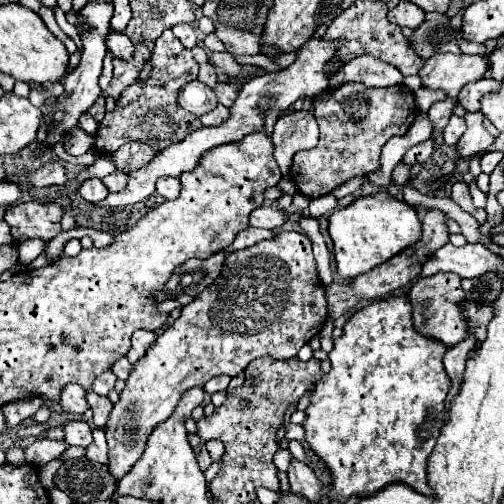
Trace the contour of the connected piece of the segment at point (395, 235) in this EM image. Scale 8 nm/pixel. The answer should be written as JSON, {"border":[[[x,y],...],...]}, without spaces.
{"border":[[[382,190],[376,194],[360,196],[346,208],[330,214],[328,234],[334,242],[334,258],[340,278],[352,280],[420,240],[422,224],[412,206],[408,206],[404,200],[396,200],[386,190]]]}

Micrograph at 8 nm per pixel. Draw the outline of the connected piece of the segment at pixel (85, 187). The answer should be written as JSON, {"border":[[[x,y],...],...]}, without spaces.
{"border":[[[98,178],[86,180],[86,182],[78,188],[78,192],[80,192],[80,196],[82,196],[84,200],[90,200],[90,202],[94,202],[94,204],[96,204],[96,202],[102,202],[104,196],[110,194],[108,188],[104,186],[104,182],[98,180]]]}

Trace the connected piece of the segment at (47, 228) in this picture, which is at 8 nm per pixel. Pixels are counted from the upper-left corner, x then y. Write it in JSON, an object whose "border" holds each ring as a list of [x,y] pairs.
{"border":[[[24,202],[6,210],[4,220],[12,228],[14,242],[24,242],[30,238],[40,238],[48,242],[60,232],[62,208],[60,204],[40,204]]]}

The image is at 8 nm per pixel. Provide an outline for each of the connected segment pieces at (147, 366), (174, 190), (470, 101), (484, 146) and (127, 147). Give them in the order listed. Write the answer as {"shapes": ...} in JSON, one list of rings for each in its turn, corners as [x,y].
{"shapes":[[[[278,232],[270,240],[262,240],[250,248],[236,250],[226,256],[224,266],[216,282],[204,288],[190,304],[182,308],[180,318],[174,320],[172,326],[158,336],[156,344],[148,350],[144,358],[134,364],[132,374],[126,380],[126,388],[120,394],[118,404],[114,404],[108,424],[108,470],[118,482],[124,474],[132,470],[132,466],[144,454],[148,436],[152,430],[164,422],[180,398],[192,386],[204,386],[210,378],[226,374],[238,376],[248,362],[254,358],[270,356],[270,358],[292,358],[298,350],[316,334],[320,334],[326,320],[326,300],[324,286],[316,274],[316,262],[312,256],[312,242],[308,236],[298,232]]],[[[160,178],[156,184],[156,190],[166,200],[172,200],[180,194],[180,180],[178,178]]],[[[482,78],[482,80],[476,80],[476,82],[470,82],[466,84],[462,90],[460,90],[460,96],[458,96],[458,102],[464,110],[480,110],[480,98],[484,94],[490,94],[490,92],[496,92],[496,88],[500,88],[502,82],[494,80],[494,78]]],[[[466,112],[466,132],[458,140],[456,148],[462,158],[468,158],[476,152],[484,152],[494,144],[494,136],[482,124],[482,112]]],[[[136,140],[136,142],[128,142],[122,148],[118,148],[112,154],[112,158],[114,158],[114,164],[118,166],[118,170],[134,172],[138,168],[144,168],[144,164],[148,164],[156,154],[158,154],[158,148],[154,144]]]]}

